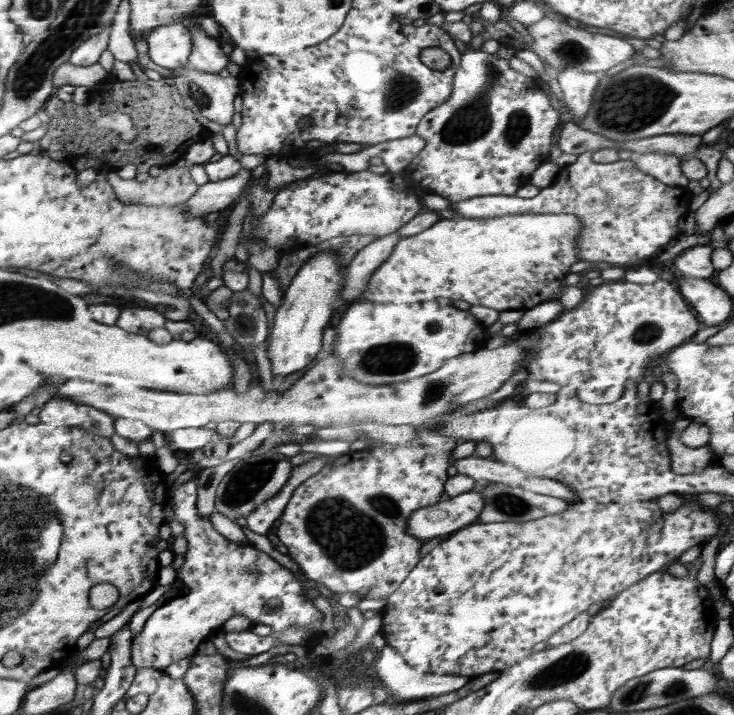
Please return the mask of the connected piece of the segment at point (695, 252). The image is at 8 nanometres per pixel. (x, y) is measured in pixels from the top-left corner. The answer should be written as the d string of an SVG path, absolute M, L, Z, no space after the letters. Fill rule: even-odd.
M694 245L676 256L675 266L684 275L708 279L715 270L711 263L713 249L710 245Z

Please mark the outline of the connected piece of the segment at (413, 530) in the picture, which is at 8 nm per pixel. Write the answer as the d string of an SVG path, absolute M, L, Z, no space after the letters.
M469 490L414 511L409 515L407 532L422 542L436 537L444 538L453 531L478 522L482 508L482 493Z

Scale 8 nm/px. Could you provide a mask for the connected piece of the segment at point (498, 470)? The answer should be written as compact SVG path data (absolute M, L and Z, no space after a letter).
M451 452L450 461L456 466L458 473L474 478L475 480L482 478L482 480L489 480L491 483L512 484L512 486L514 486L514 466L508 466L507 463L497 461L496 459L489 460L488 457L478 457L475 454L452 460Z

